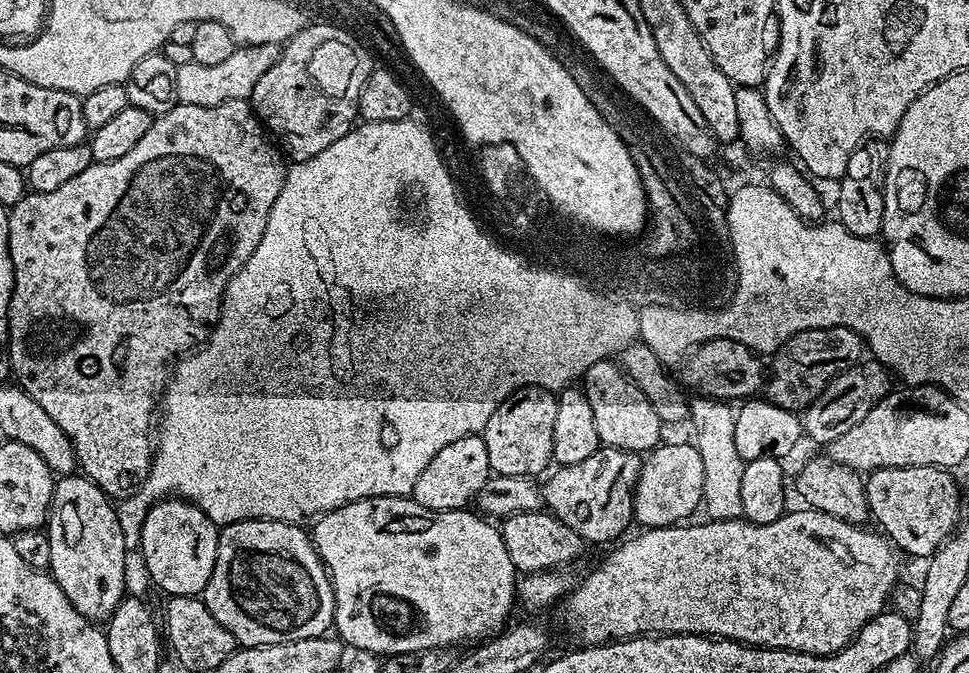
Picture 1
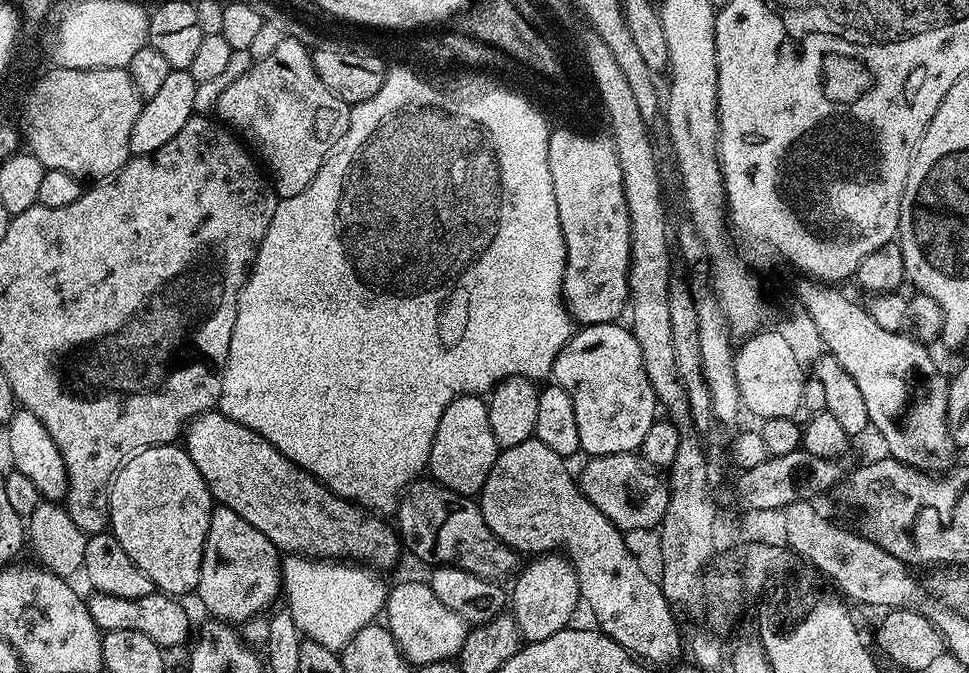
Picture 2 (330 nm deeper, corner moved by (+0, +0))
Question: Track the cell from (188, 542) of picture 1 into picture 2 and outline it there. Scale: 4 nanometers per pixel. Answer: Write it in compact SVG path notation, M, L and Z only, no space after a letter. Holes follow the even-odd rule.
M179 443L136 452L113 476L108 490L111 535L122 542L122 550L134 558L153 585L173 598L184 598L196 587L213 507L198 466Z

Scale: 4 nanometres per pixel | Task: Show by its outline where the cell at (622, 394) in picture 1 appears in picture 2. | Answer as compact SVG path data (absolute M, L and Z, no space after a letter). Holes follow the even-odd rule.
M623 323L585 324L573 331L572 337L562 346L558 358L554 358L551 379L560 385L566 394L570 394L570 402L574 402L574 418L578 421L579 451L585 457L611 456L623 457L624 452L635 453L646 438L646 430L658 419L658 401L650 386L650 378L646 378L646 366L642 362L642 350L634 338L631 327Z

